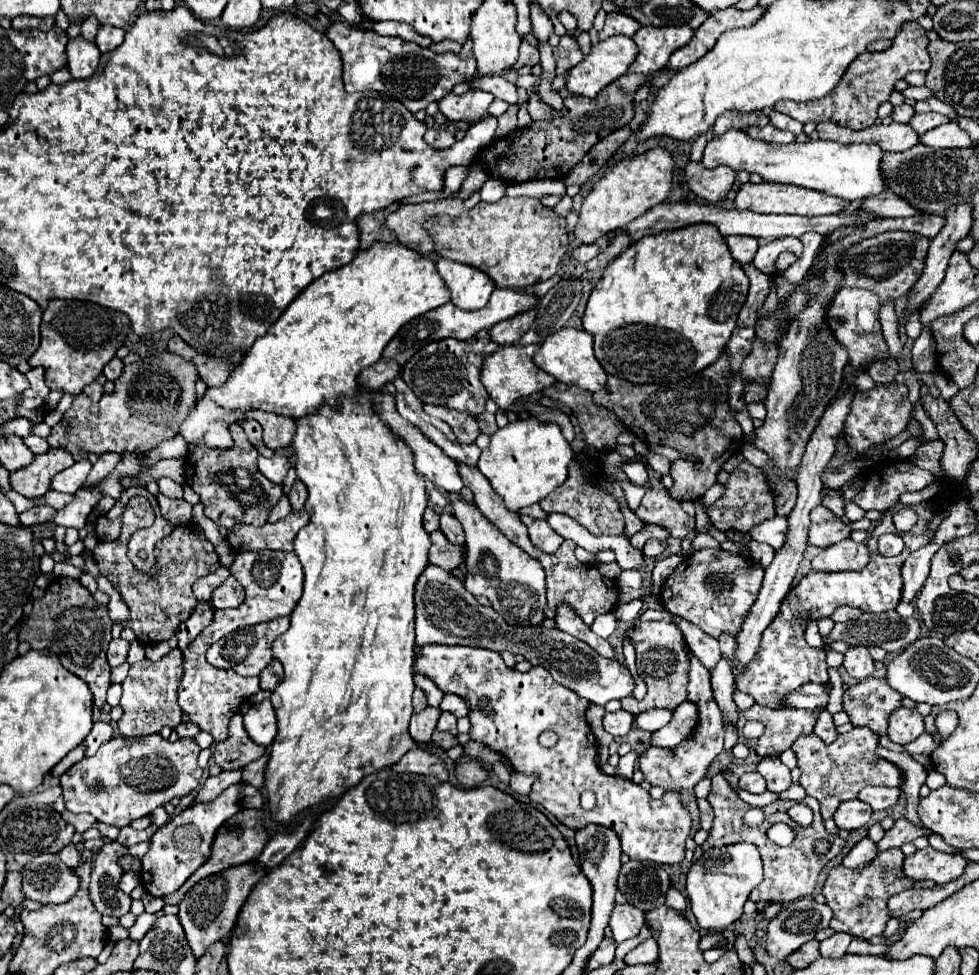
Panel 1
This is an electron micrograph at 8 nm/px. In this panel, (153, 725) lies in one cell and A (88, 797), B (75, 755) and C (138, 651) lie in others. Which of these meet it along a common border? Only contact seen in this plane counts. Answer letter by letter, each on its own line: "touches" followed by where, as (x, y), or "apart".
A: touches (138, 736)
B: apart
C: touches (137, 661)

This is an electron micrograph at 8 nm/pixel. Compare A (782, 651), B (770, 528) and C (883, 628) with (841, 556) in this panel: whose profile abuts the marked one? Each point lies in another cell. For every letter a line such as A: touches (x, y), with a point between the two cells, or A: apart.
A: touches (848, 571)
B: apart
C: apart

